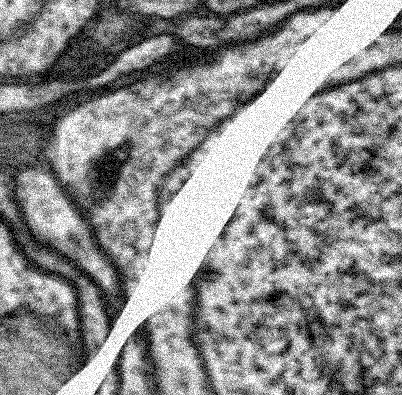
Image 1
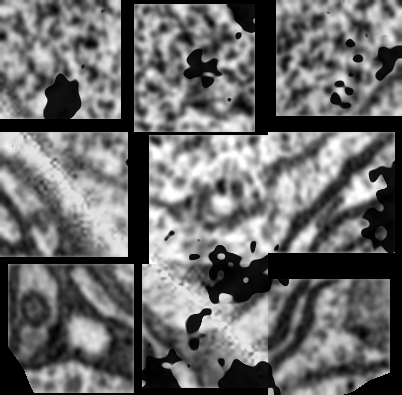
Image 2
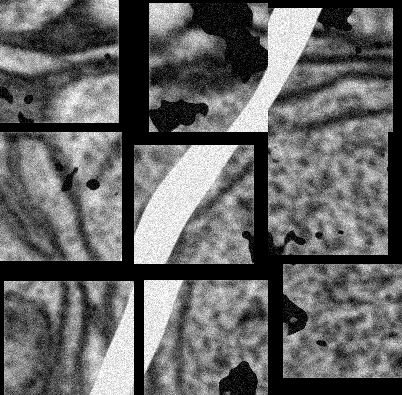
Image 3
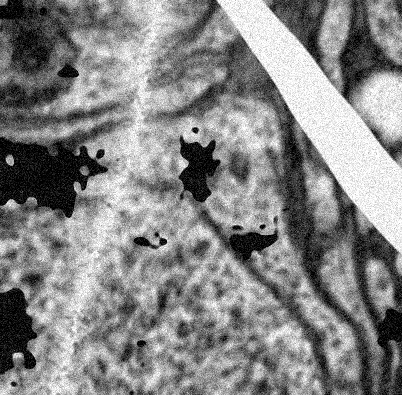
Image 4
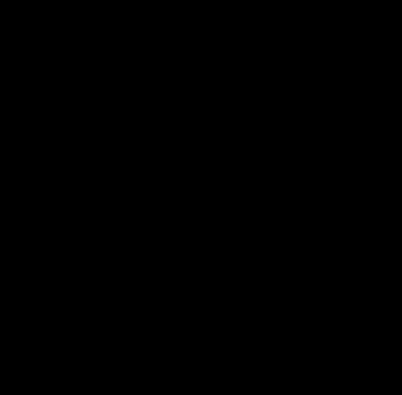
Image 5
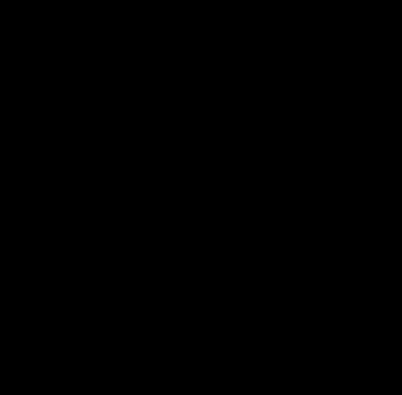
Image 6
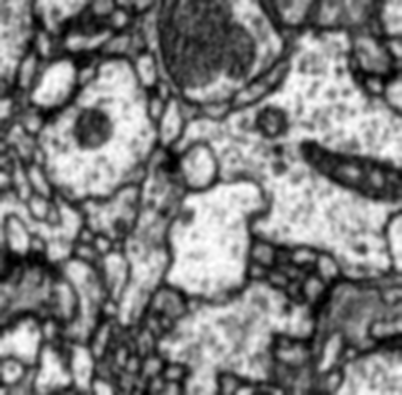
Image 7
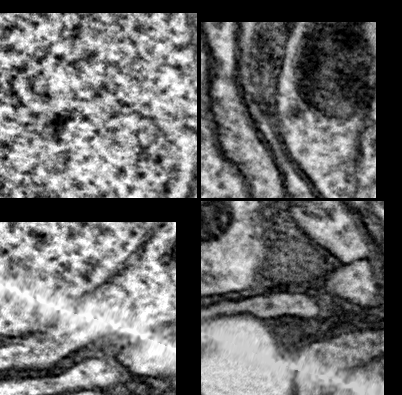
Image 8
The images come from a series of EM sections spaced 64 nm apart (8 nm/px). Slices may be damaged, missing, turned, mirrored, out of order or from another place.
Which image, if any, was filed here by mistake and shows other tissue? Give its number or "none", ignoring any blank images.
7

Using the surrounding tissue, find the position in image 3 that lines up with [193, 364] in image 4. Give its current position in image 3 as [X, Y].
[346, 201]

